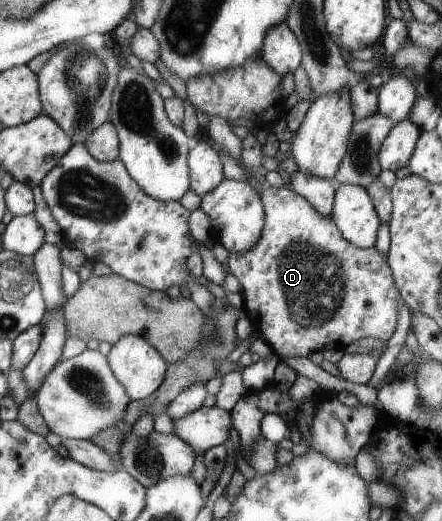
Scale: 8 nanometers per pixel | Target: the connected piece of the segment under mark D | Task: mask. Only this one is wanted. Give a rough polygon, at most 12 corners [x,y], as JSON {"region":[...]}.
{"region":[[290,188],[224,267],[280,360],[386,342],[391,267]]}

